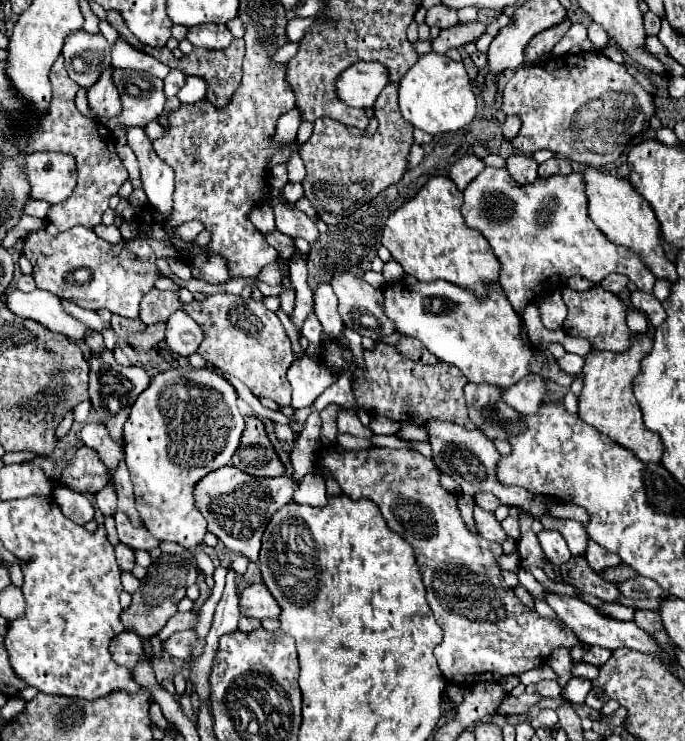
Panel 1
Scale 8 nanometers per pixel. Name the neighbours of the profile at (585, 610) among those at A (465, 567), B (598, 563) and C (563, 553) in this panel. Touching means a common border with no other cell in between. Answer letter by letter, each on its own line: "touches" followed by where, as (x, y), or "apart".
A: touches (571, 630)
B: apart
C: apart

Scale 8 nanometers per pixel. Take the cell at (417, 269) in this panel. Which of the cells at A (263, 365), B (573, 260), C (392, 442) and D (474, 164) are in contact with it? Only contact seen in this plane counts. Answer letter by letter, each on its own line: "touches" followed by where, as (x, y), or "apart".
A: apart
B: touches (481, 235)
C: apart
D: touches (455, 184)

